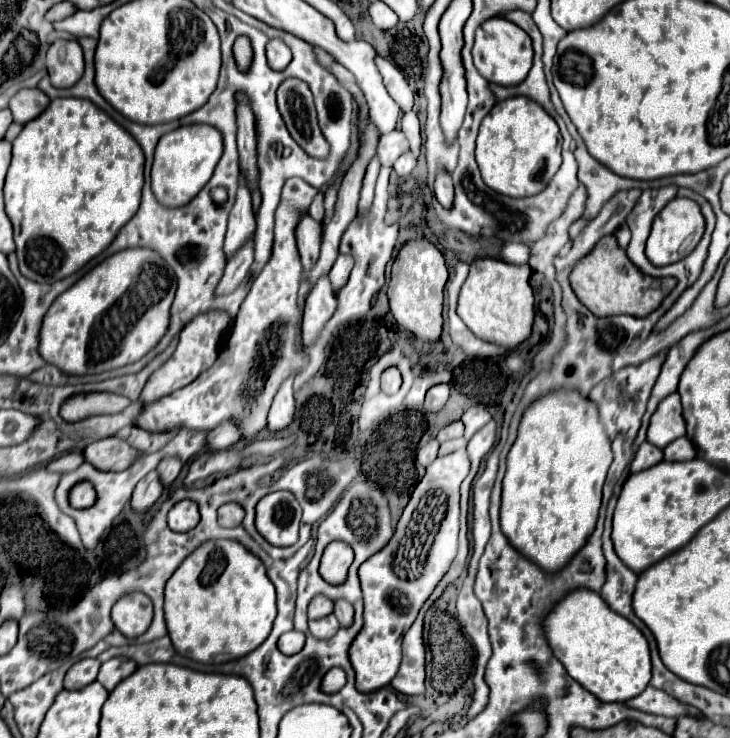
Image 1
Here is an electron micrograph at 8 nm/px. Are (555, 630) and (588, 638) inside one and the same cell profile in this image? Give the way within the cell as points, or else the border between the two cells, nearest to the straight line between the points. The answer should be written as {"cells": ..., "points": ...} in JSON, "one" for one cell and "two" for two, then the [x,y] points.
{"cells":"one","points":[[571,634]]}

